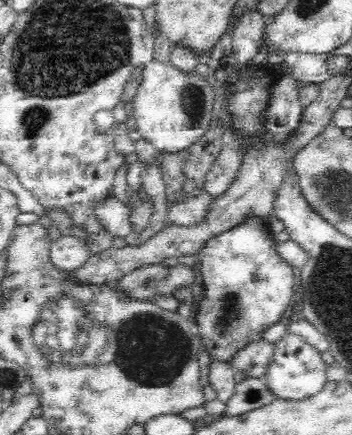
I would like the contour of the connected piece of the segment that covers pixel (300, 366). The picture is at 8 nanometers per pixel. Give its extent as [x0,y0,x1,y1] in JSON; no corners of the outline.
[263,330,328,402]

